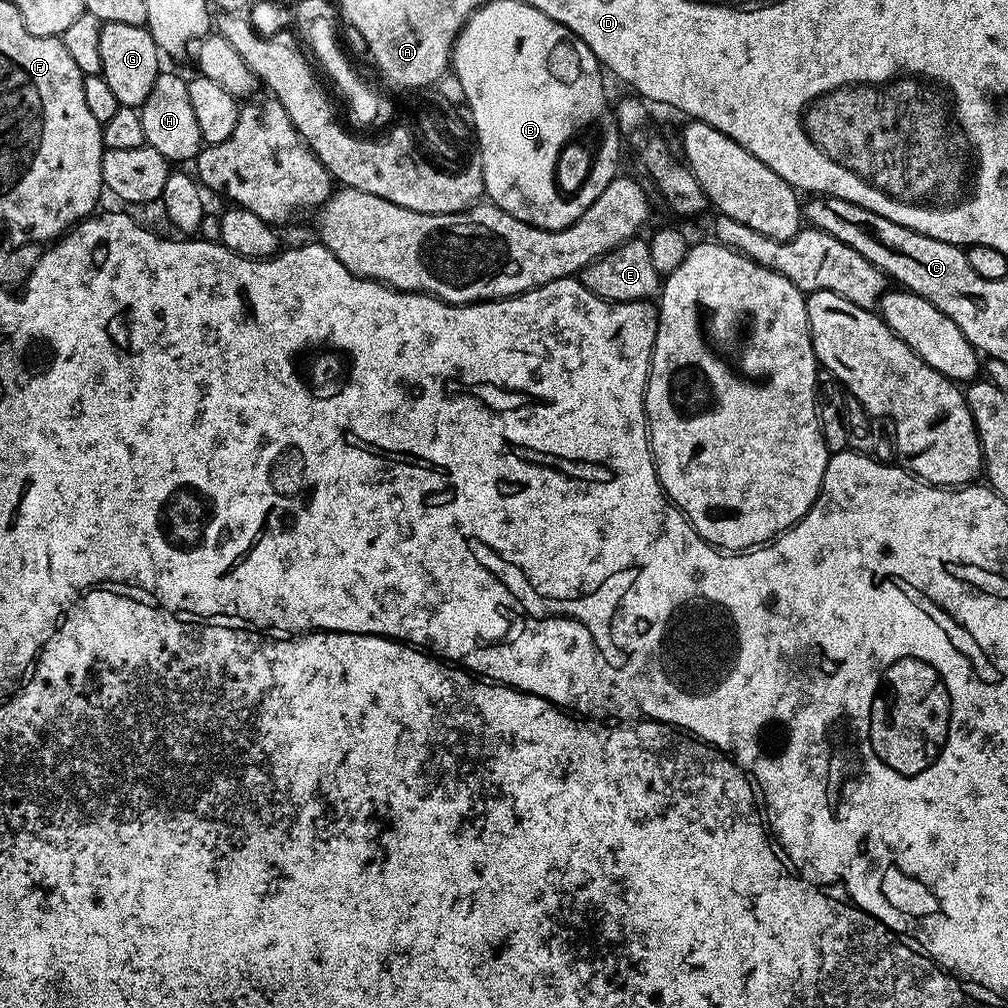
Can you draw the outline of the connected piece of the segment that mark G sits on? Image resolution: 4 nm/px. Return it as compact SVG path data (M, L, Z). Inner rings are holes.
M126 22L102 23L100 40L102 70L100 75L106 78L114 98L118 98L121 108L139 109L150 98L154 82L160 76L162 53L154 38L145 26L126 26Z

